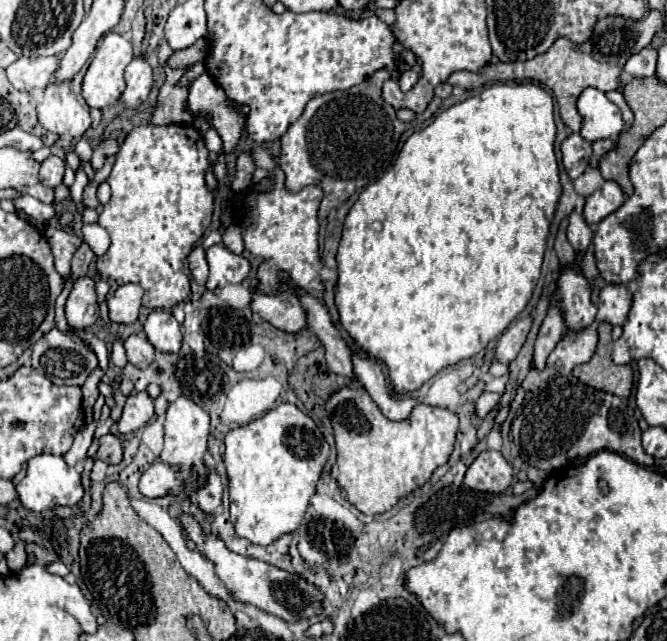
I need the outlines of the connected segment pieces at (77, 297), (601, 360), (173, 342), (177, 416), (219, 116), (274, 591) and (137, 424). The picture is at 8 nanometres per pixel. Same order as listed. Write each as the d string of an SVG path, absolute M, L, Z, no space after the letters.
M90 276L74 280L74 288L66 300L66 320L74 330L92 328L98 322L96 290Z
M600 322L598 326L598 348L590 362L580 364L576 376L590 384L592 388L616 394L620 398L628 398L632 392L632 382L634 382L634 372L630 364L614 364L610 354L612 354L612 326L608 322Z
M154 310L144 322L144 332L150 344L160 352L178 352L182 344L180 324L170 310Z
M180 396L176 402L172 402L168 406L168 414L164 422L164 430L166 430L164 450L158 462L154 462L140 478L140 492L148 498L162 496L168 490L174 494L184 492L190 496L194 494L196 488L204 486L208 476L208 470L204 464L204 452L208 448L208 428L210 428L210 416L190 398Z
M204 72L190 84L184 110L188 110L194 118L208 116L208 120L212 120L214 128L222 136L224 152L234 150L234 144L240 140L240 134L244 130L246 118L228 106L224 90L214 82L210 74Z
M180 514L178 522L180 522L186 538L192 540L196 550L214 566L216 576L230 590L234 600L252 604L266 614L282 618L284 622L296 622L300 618L312 618L312 616L320 616L324 612L324 594L320 592L318 586L306 582L302 576L290 574L268 562L240 556L240 554L228 550L226 544L222 542L222 538L214 532L204 532L192 514Z
M132 392L126 398L122 418L118 420L118 430L122 434L140 430L148 420L154 416L154 400L148 396L148 392Z

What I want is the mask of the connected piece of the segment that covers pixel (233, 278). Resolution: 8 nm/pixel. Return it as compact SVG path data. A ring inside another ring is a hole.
M214 244L206 250L206 260L210 266L208 274L208 290L222 288L224 284L242 284L250 272L250 260L246 256L238 256L230 252L222 244Z

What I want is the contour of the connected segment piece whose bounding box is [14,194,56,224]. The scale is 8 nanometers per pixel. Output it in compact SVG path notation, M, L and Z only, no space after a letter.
M20 196L14 200L14 206L22 212L26 212L26 216L30 216L32 220L36 220L38 224L46 224L52 218L56 218L56 210L52 204L44 204L32 196Z

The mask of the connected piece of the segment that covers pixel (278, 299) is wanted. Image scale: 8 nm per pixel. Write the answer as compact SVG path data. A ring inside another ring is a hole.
M250 274L250 292L252 292L250 302L252 312L260 314L272 326L286 332L300 332L306 326L306 316L296 294L288 290L276 294L262 294L258 290L256 274Z

